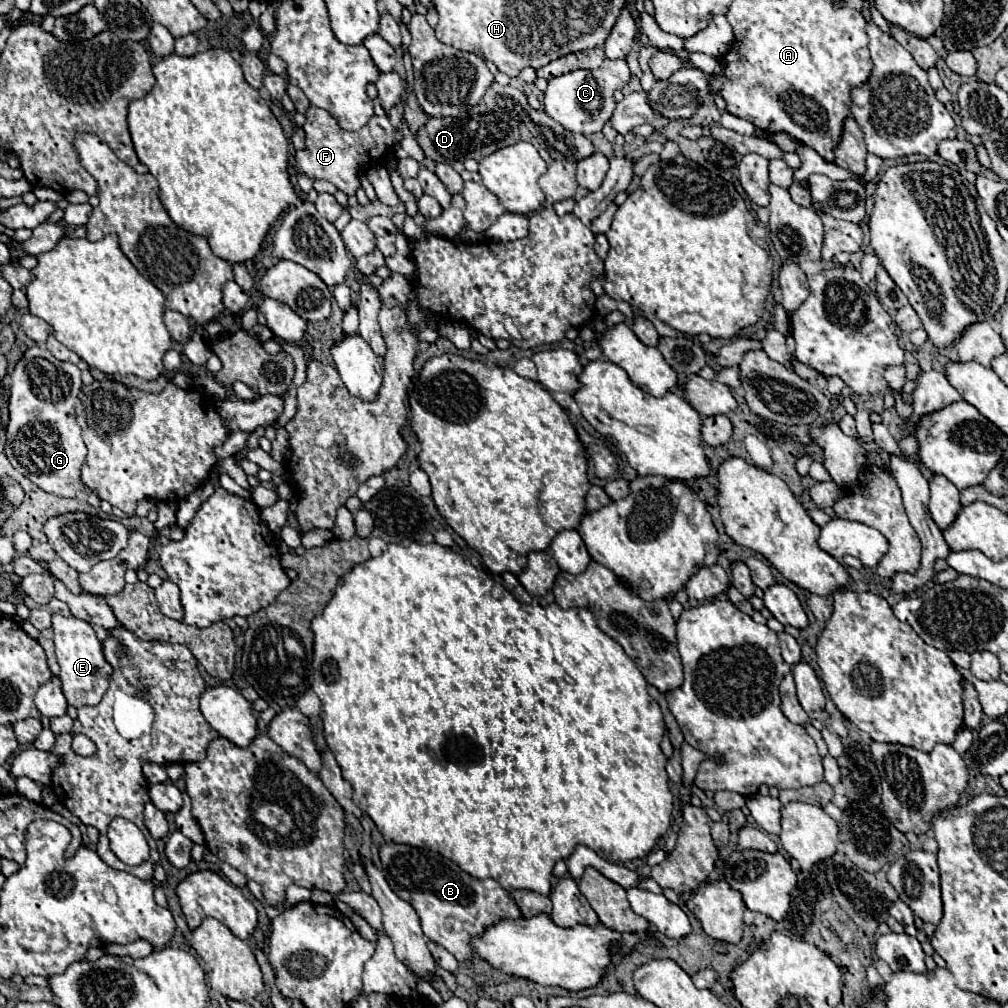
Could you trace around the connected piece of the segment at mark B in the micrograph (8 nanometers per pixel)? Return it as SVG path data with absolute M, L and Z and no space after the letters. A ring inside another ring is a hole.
M387 843L379 849L381 869L389 887L417 911L423 935L445 947L457 961L471 961L475 951L471 939L501 919L521 919L515 899L495 879L475 879L461 871L453 861L433 851L421 851L409 845Z

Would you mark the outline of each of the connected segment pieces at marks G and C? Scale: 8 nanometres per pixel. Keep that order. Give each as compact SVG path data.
M35 345L25 351L23 359L13 369L11 381L13 381L11 397L9 397L11 421L7 427L7 445L5 445L5 453L11 465L47 493L59 497L81 495L85 489L81 481L81 465L87 455L87 447L81 439L81 427L75 421L75 401L81 391L81 369L73 363L55 359L43 345Z
M605 59L603 65L595 71L571 71L567 75L559 75L549 81L549 87L545 91L545 111L551 119L555 119L559 125L563 125L567 131L591 135L603 129L603 125L611 119L611 111L615 109L613 93L617 89L623 89L629 81L629 67L625 59Z

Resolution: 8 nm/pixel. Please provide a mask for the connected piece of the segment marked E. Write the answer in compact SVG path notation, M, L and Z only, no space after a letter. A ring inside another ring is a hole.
M53 615L53 631L55 631L57 663L61 667L59 679L67 703L77 709L83 705L97 705L109 687L111 665L103 659L103 645L97 639L93 627L77 617Z

